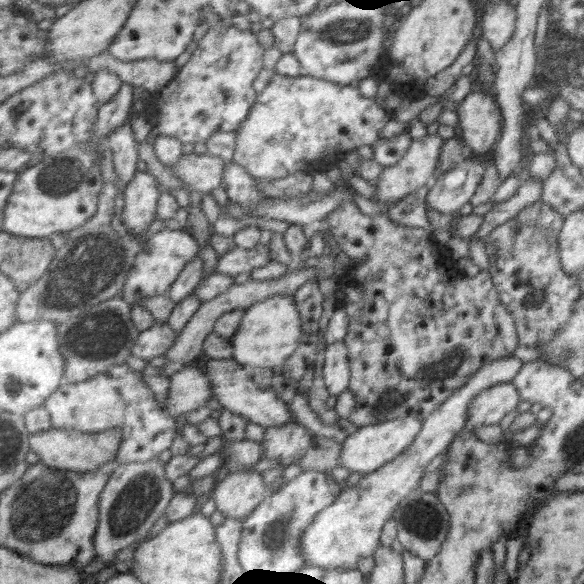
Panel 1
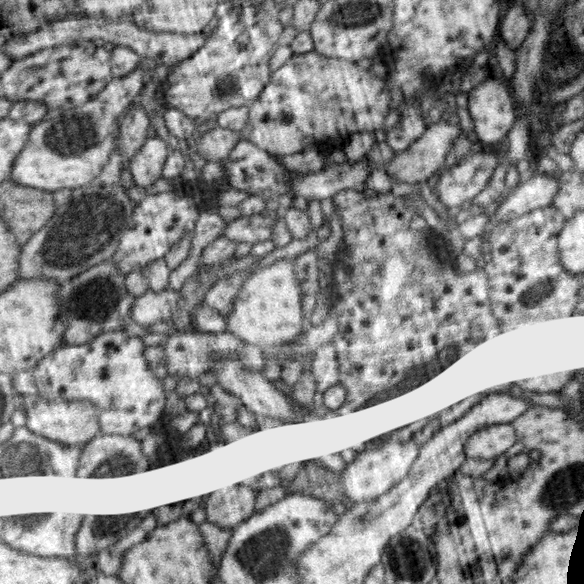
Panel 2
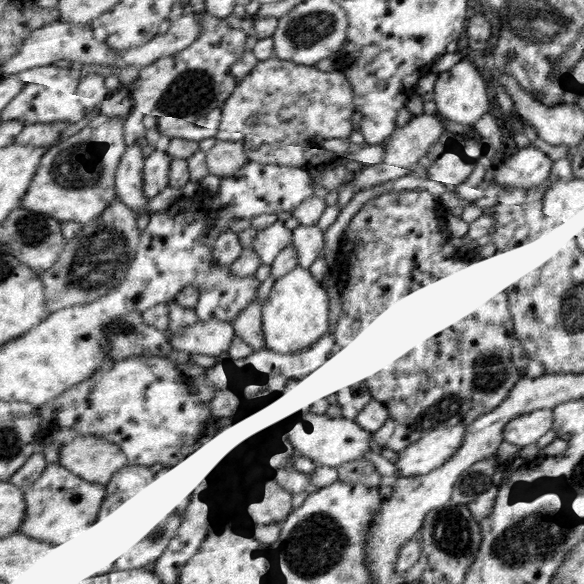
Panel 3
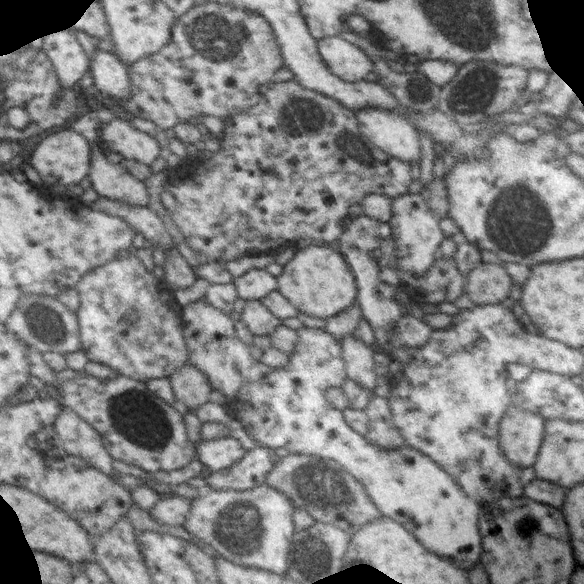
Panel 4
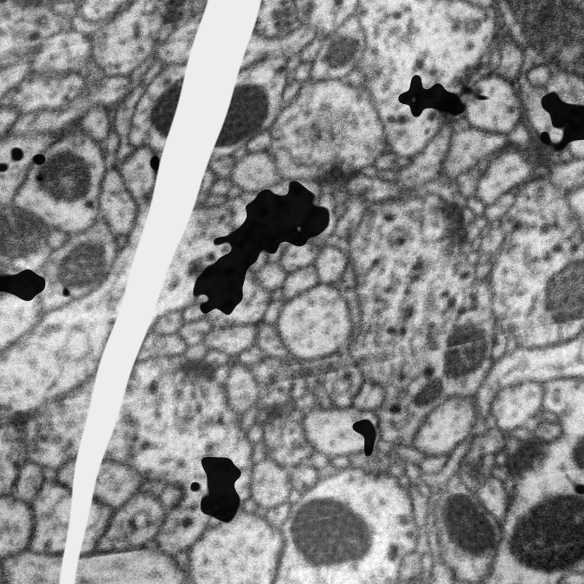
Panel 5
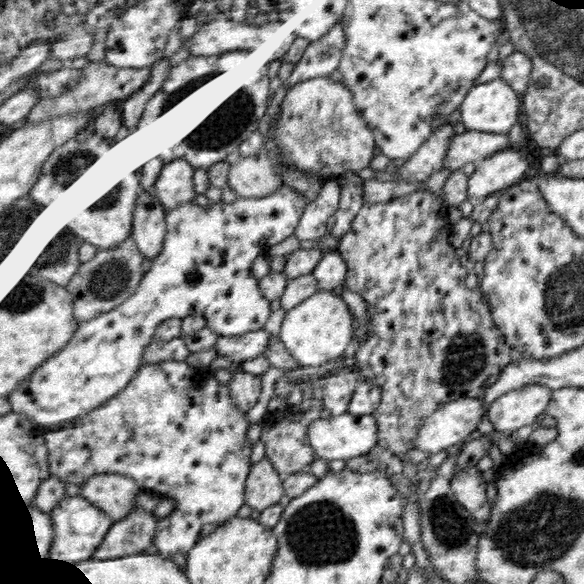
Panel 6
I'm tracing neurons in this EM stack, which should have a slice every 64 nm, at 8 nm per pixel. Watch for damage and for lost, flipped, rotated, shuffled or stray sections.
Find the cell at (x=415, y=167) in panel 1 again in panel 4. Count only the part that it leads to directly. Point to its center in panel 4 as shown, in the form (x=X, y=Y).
(x=109, y=178)

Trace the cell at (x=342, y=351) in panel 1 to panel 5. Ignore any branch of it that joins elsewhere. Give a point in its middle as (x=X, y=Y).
(x=342, y=384)

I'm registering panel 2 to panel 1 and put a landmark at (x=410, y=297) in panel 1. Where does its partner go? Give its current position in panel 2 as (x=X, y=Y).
(x=406, y=296)

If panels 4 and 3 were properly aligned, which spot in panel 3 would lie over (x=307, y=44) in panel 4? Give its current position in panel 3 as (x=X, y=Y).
(x=556, y=399)

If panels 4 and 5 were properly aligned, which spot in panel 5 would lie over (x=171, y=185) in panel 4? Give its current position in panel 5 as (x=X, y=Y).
(x=444, y=208)

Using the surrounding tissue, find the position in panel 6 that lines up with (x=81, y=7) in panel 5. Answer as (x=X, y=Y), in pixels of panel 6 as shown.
(x=89, y=0)

